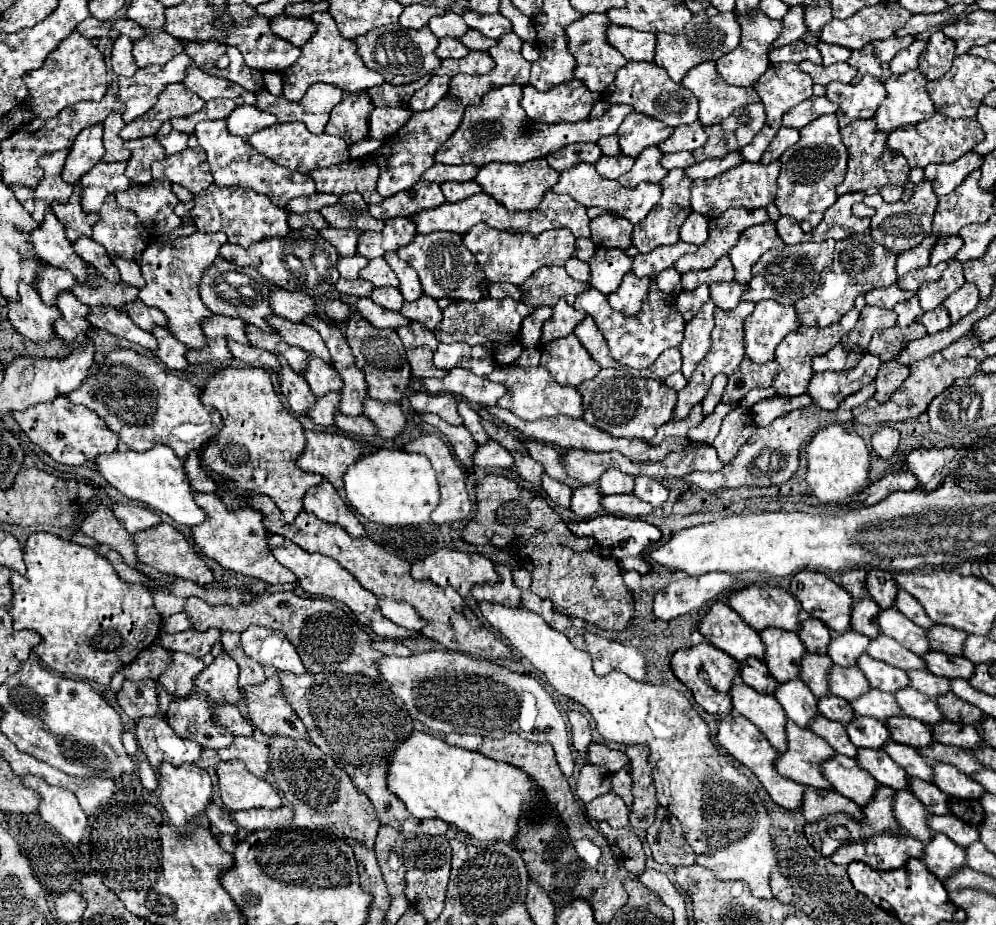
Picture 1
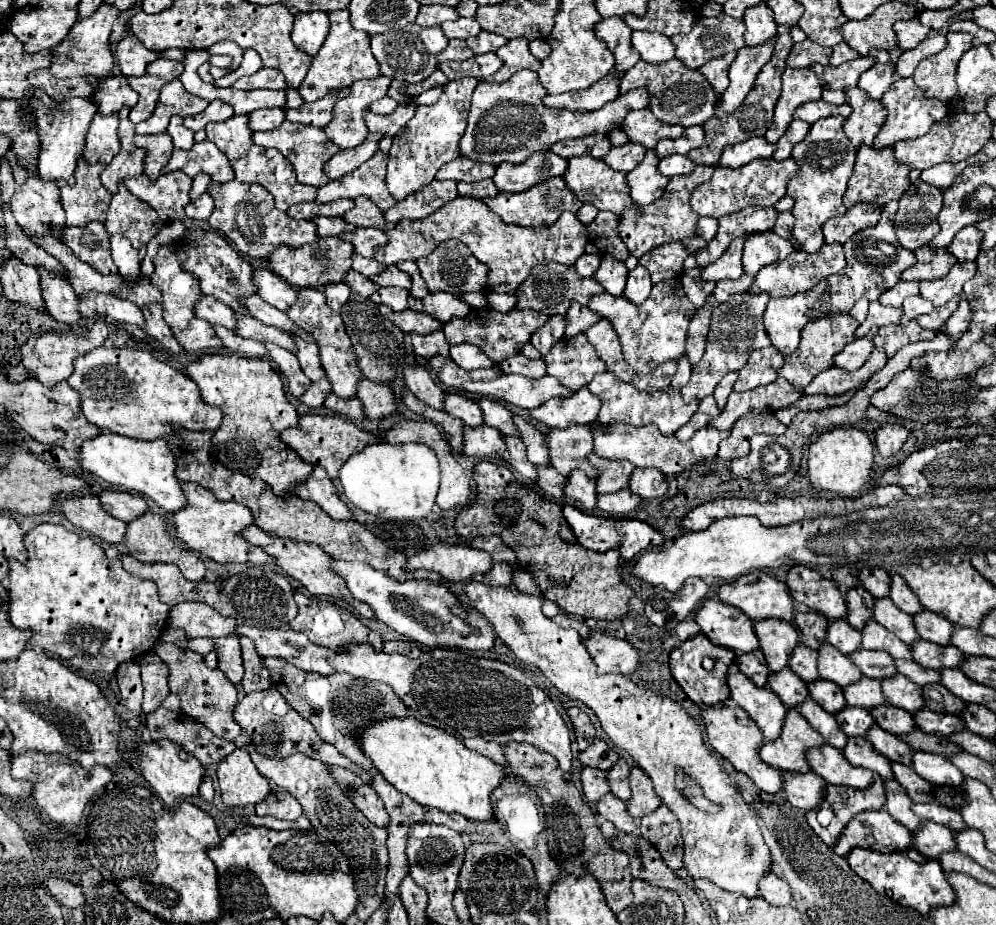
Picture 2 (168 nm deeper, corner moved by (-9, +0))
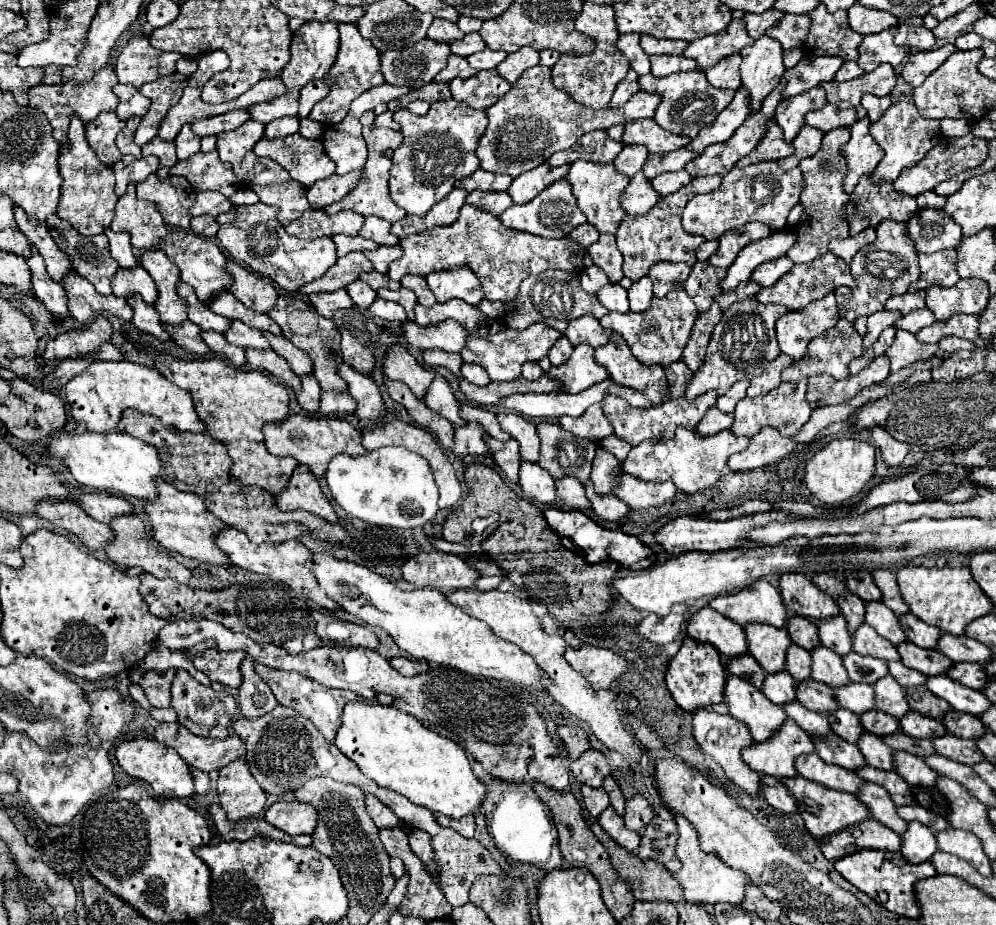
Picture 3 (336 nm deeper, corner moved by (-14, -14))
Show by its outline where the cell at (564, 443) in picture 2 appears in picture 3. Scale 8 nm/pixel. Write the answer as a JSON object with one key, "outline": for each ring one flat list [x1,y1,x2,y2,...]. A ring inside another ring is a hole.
{"outline":[[550,420,536,422,536,430,540,436,538,464,544,470,548,470,554,480,558,480,558,476,574,476,584,484,584,480,590,476,590,464,596,454,596,444,592,440,578,440,572,432,562,430,558,422,550,422]]}

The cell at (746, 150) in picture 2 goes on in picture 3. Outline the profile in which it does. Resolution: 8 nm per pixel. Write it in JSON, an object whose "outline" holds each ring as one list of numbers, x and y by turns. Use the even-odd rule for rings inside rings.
{"outline":[[774,118,766,126,768,126,768,130,766,130,764,138,760,140,760,144,748,156,738,160,738,164,736,164,738,168,744,168,748,164,756,164,756,162,762,162,762,160,780,160,780,158,786,158,794,152,794,146,784,140,782,128,776,124]]}

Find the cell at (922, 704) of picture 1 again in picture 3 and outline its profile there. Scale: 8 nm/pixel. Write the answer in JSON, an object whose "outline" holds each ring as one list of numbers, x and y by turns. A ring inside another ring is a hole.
{"outline":[[888,674,882,680,874,682,874,700,876,700,876,708,892,714,896,718,906,714,906,708,910,708,906,704,906,696,904,696,904,688]]}

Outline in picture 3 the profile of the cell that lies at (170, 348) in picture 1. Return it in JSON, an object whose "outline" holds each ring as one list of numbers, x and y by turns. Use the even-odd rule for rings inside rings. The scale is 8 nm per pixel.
{"outline":[[130,296,128,298,128,304,130,308,134,310,132,314,132,322,134,326,140,330,140,332,148,332,160,340,168,340,168,332,164,330,162,322,160,322,160,316,156,312,156,308,152,304,146,304,142,298,138,296]]}

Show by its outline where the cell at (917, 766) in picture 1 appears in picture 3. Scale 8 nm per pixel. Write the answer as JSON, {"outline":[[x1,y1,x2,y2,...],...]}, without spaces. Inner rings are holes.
{"outline":[[862,732,856,746,860,748,864,760,868,766,874,766,878,770,894,770,892,766,892,750,882,744,882,738,872,736,870,732]]}

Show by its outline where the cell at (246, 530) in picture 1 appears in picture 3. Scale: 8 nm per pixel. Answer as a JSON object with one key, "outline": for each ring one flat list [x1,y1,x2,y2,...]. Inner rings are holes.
{"outline":[[162,478,156,480,156,488,158,488,156,498,144,500,144,512,152,524,152,538,166,550,178,552,188,558,198,558,202,562,212,562,222,566,230,564,214,544,214,532,218,532,218,528,224,524,206,510,204,500,198,494,180,492,178,488,174,488,174,484,164,482]]}

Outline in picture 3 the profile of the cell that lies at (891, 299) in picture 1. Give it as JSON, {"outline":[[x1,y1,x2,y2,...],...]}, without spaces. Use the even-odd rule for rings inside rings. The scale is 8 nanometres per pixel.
{"outline":[[918,290,914,294,906,292,900,296,892,296,886,302,886,310,898,310,902,314,908,314,910,310,918,310,918,308,924,308,924,290]]}

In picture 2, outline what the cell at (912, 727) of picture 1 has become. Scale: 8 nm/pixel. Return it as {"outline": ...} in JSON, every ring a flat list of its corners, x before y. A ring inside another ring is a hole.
{"outline":[[891,704,877,706,871,710,871,714,873,714,873,718,877,718,879,728,883,728,895,736,909,734,915,728,915,716,911,712,895,708]]}

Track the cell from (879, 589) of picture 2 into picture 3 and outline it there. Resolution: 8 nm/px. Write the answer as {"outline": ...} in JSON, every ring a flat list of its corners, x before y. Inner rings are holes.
{"outline":[[866,570,846,572,846,588,852,594,858,594,864,602,872,602,872,600,880,602,882,600,882,594,878,592,878,586,874,584,872,574,866,572]]}

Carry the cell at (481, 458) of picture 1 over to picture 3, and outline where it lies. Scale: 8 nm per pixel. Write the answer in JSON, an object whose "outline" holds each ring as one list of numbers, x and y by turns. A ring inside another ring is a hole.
{"outline":[[468,422,464,426,454,426,452,452,456,456,490,456,490,450,482,440,484,436,486,436,484,428,478,428,478,424,474,422]]}

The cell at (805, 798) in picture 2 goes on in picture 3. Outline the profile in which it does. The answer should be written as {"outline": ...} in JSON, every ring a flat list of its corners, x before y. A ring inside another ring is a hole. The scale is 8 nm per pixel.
{"outline":[[774,776,760,778,760,796,780,812,798,812,798,804,794,804,794,796,786,792,786,786]]}

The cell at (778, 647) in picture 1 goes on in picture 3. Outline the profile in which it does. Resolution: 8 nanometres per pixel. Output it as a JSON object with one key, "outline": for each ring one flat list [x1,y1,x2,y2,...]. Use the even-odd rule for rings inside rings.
{"outline":[[746,624,746,642,748,654,756,658,756,662,768,672,780,672,786,660,786,648,792,644,788,632,784,628,774,628,768,624]]}

